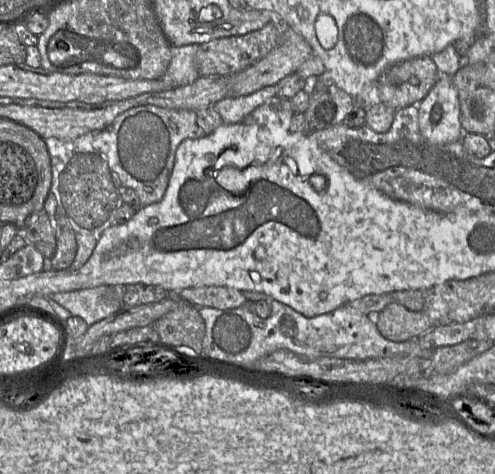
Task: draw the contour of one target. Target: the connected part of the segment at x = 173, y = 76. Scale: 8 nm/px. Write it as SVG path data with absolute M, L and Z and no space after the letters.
M197 44L171 46L171 60L161 78L172 86L171 89L191 85L200 76L195 64L199 47Z

